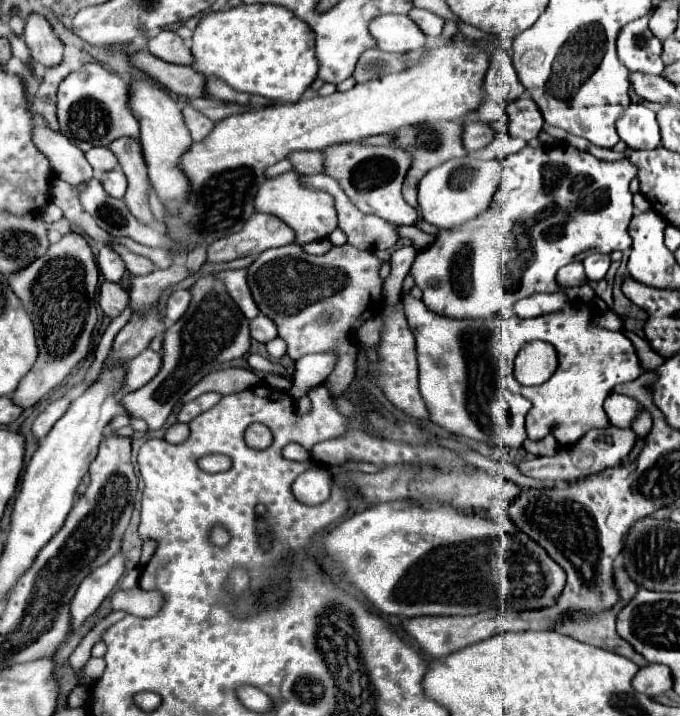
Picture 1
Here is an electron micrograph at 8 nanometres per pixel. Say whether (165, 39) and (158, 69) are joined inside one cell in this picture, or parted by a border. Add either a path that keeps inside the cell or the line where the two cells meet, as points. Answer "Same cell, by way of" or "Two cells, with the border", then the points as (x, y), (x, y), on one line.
Two cells, with the border (148, 52), (151, 52), (154, 56), (156, 56), (156, 58), (161, 58), (162, 60), (164, 60), (164, 62), (169, 62), (170, 64), (178, 65)

